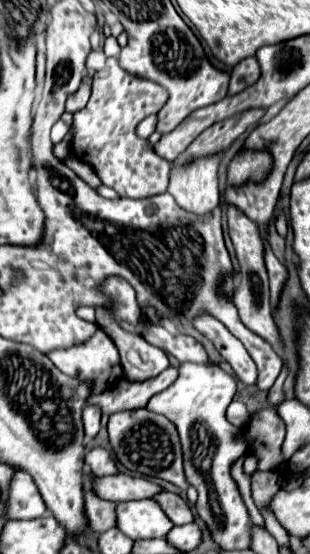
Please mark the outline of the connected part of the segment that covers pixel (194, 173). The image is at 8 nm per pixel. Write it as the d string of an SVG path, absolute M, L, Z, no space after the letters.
M221 154L195 160L183 170L175 170L169 180L167 192L175 198L179 208L205 216L219 204L219 186L217 186L217 166Z

